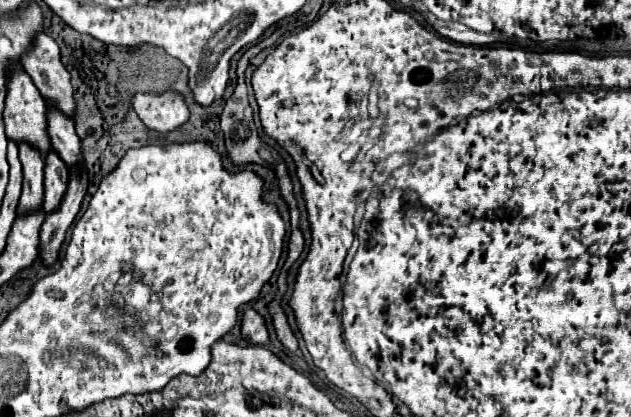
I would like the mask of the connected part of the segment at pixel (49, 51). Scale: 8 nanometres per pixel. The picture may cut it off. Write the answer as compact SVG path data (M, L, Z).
M38 34L38 38L34 40L34 46L22 58L22 66L26 74L32 78L34 86L44 96L46 104L74 118L76 102L72 96L70 74L60 62L58 44L50 36Z

